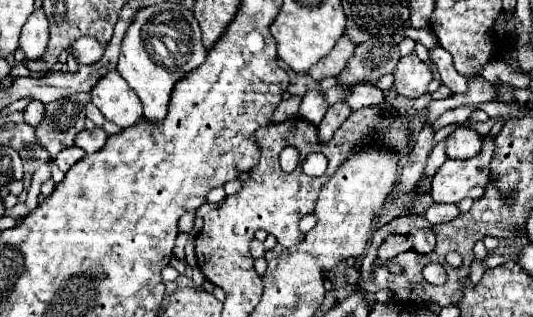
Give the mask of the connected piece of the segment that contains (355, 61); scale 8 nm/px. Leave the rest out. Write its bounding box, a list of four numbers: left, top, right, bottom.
[338,37,400,89]

